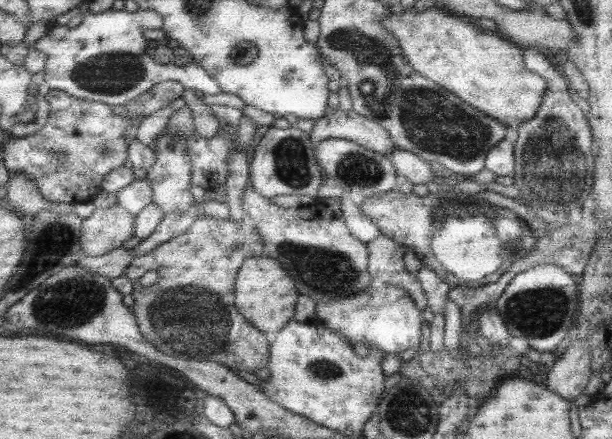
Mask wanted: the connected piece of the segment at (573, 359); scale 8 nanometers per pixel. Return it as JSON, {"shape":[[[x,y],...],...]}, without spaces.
{"shape":[[[571,341],[549,369],[544,387],[559,398],[573,402],[582,393],[592,374],[590,357],[581,342]]]}

